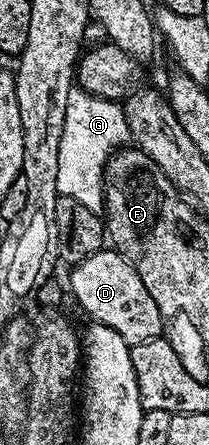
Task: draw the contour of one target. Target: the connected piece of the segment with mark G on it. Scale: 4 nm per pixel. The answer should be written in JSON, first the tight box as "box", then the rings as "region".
{"box":[56,88,131,213],"region":[[[75,88],[68,95],[68,115],[64,115],[64,135],[60,135],[60,163],[56,170],[56,187],[64,197],[84,203],[93,213],[104,209],[102,186],[106,162],[111,153],[123,148],[131,140],[125,108],[117,100],[94,97]]]}

